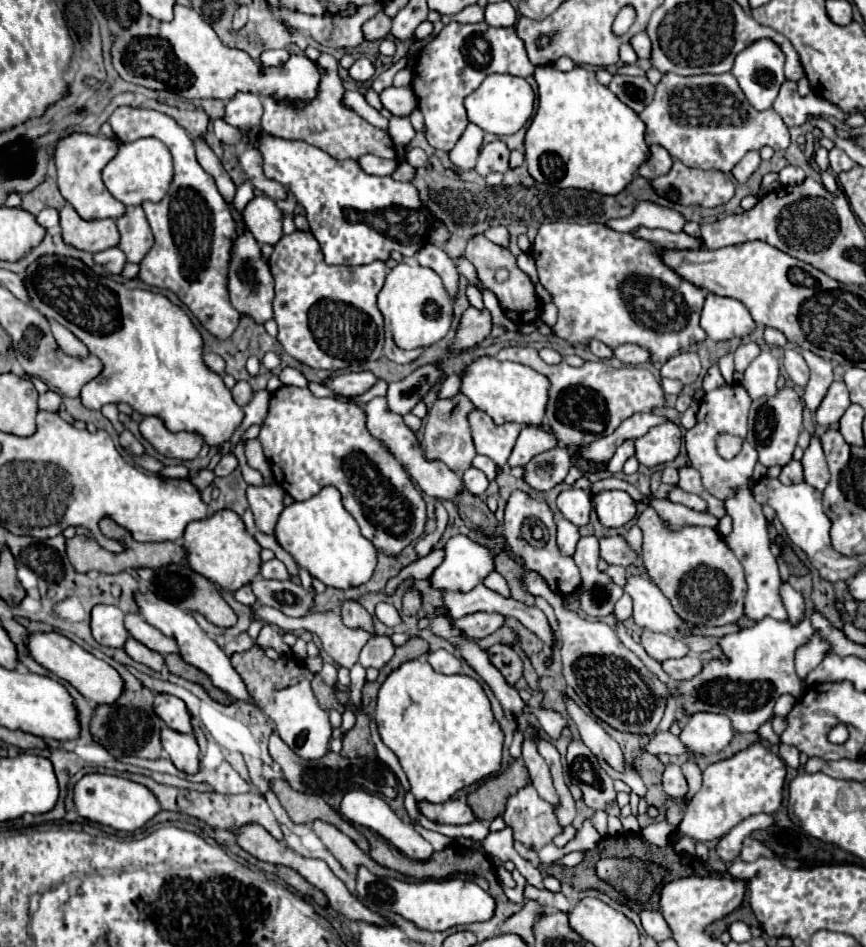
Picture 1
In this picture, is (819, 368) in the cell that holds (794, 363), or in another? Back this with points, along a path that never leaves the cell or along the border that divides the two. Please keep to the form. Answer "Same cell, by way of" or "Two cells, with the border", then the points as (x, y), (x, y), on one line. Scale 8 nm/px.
Two cells, with the border (796, 348), (797, 351), (804, 357), (804, 360), (806, 361), (806, 364), (808, 365), (810, 371), (808, 385), (805, 387), (805, 389), (801, 391)

